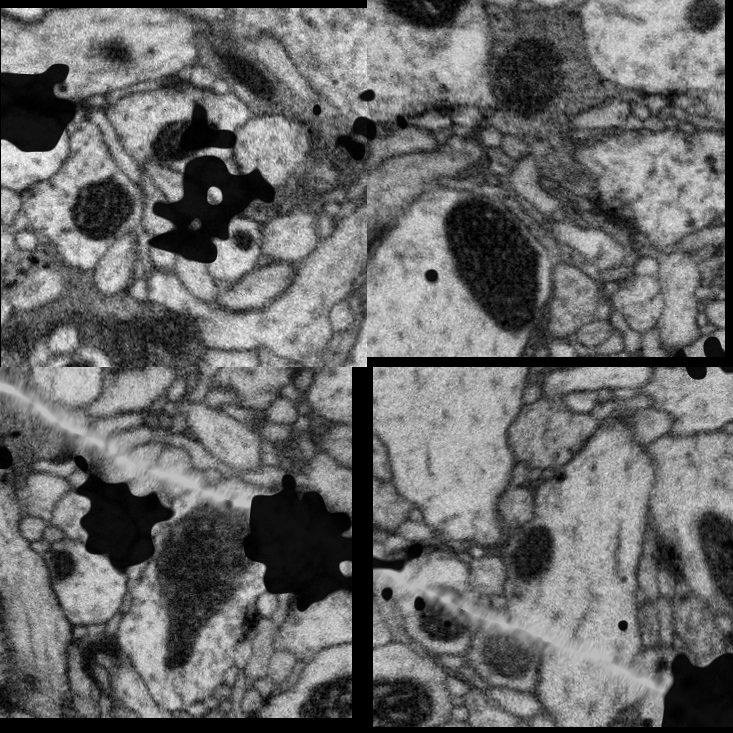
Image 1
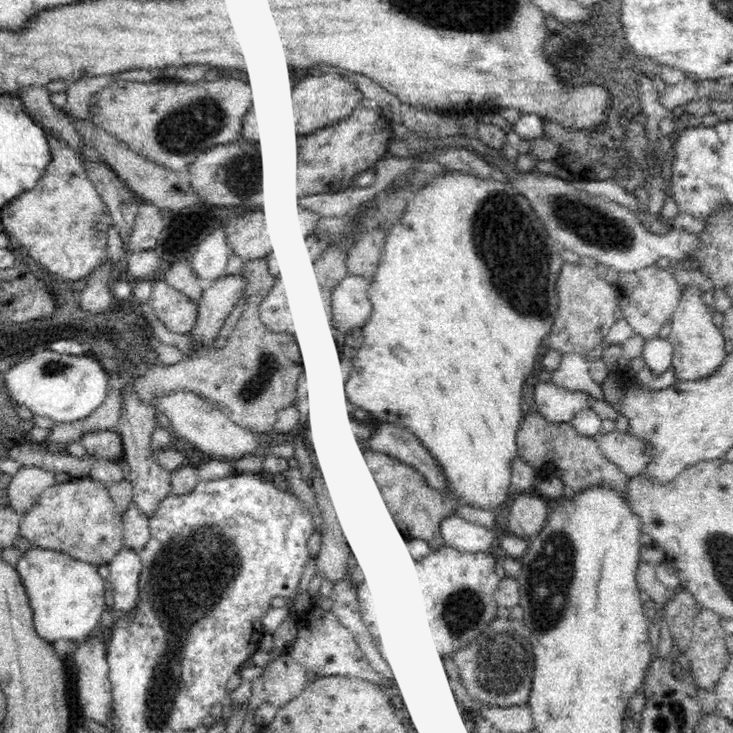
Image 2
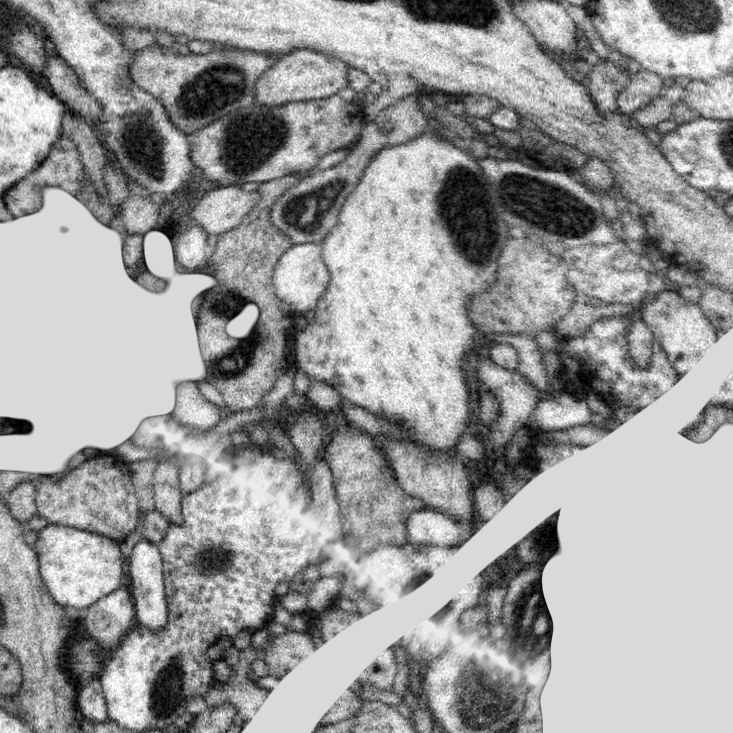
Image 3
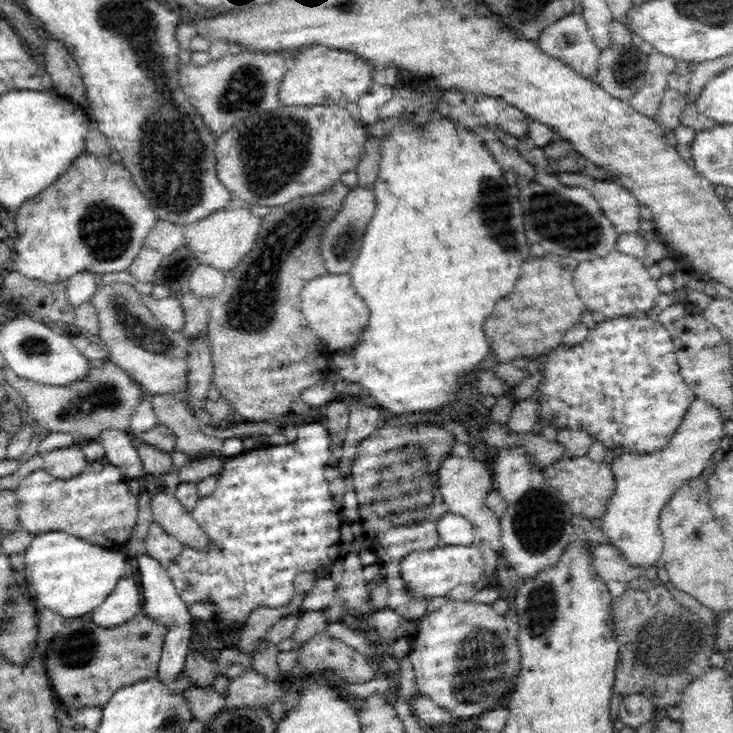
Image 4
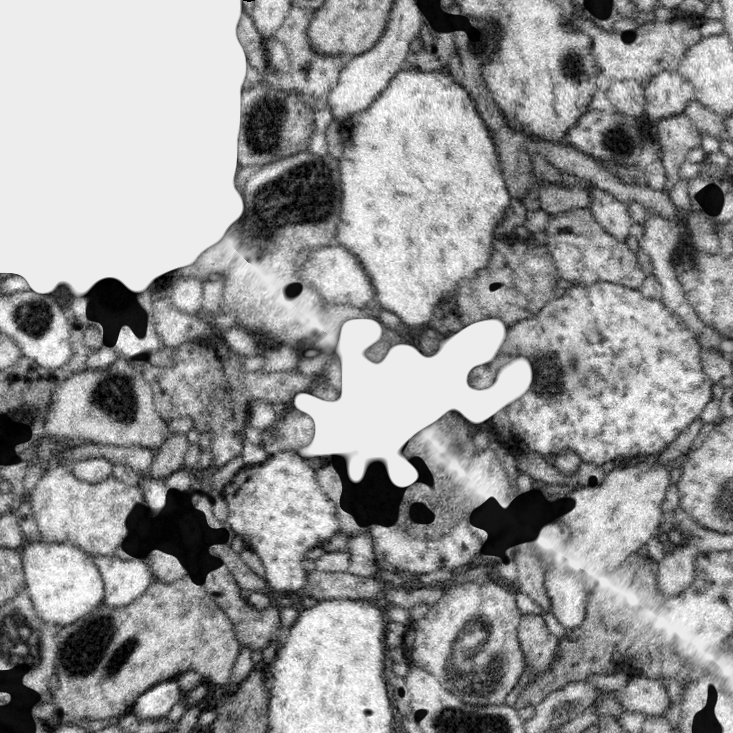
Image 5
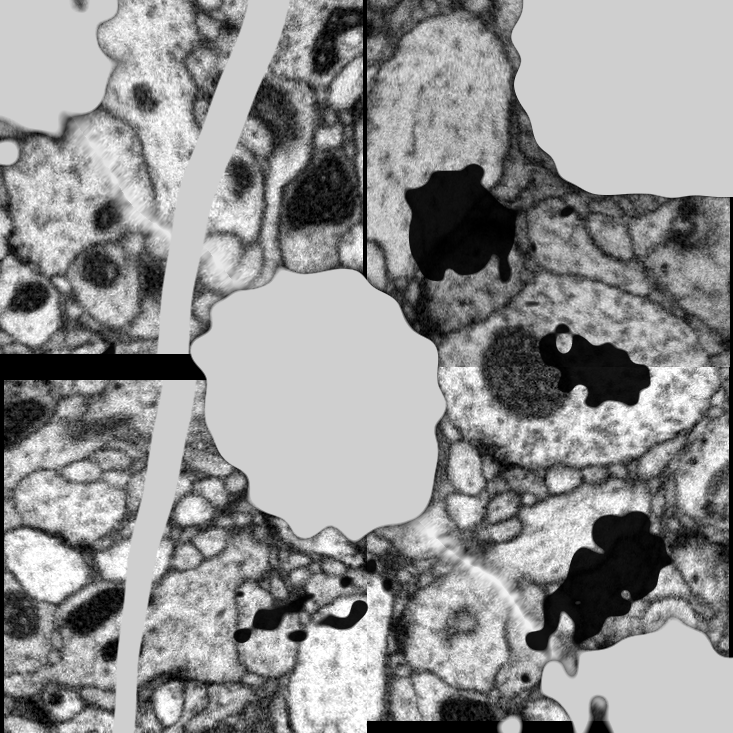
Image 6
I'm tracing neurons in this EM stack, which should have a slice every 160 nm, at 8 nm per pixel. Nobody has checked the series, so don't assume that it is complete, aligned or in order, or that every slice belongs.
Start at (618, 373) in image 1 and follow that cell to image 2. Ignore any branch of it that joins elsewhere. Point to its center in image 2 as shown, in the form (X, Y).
(556, 404)

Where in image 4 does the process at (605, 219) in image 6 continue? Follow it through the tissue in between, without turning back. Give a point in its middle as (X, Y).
(623, 209)

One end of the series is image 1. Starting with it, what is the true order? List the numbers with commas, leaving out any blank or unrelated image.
1, 2, 3, 4, 5, 6

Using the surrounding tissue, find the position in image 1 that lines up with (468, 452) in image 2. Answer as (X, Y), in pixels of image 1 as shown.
(443, 457)

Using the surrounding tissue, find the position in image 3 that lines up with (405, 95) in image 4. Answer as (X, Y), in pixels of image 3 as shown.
(393, 82)

